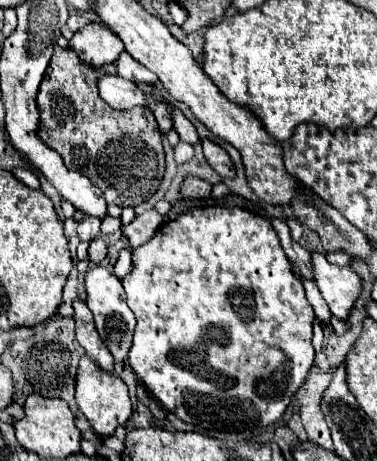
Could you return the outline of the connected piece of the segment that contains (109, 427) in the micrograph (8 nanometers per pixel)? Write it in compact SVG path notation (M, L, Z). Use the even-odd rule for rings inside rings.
M81 357L79 369L77 369L77 379L75 379L75 399L79 405L79 411L87 417L91 423L91 429L99 435L111 435L117 427L125 425L125 421L131 417L131 399L129 399L129 389L127 385L117 377L107 371L103 371L91 357Z

